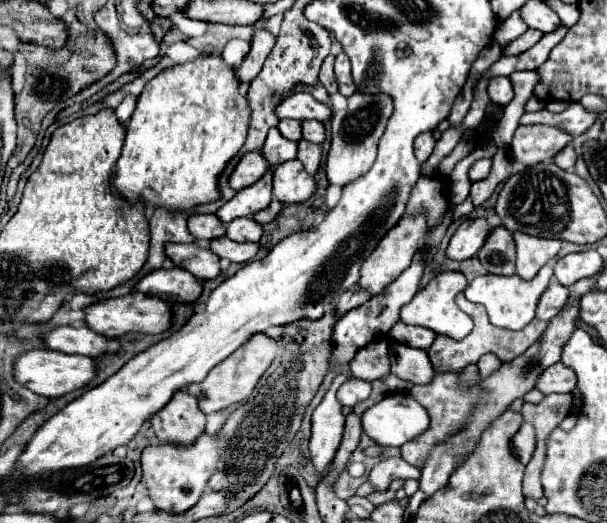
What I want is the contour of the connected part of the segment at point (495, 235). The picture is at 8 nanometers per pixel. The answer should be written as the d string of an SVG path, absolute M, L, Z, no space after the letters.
M495 227L487 237L483 249L477 253L483 267L495 275L515 275L515 241L513 233L503 227Z

